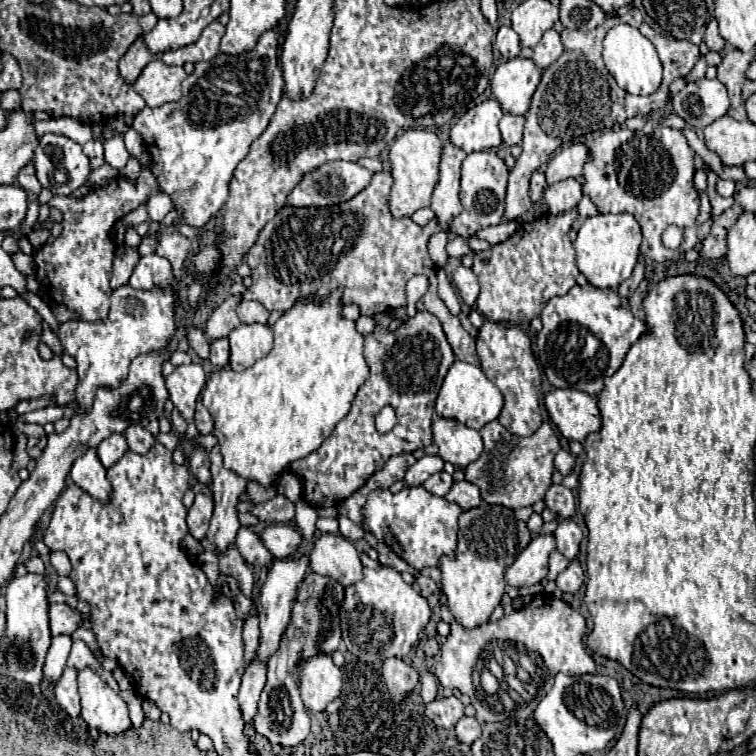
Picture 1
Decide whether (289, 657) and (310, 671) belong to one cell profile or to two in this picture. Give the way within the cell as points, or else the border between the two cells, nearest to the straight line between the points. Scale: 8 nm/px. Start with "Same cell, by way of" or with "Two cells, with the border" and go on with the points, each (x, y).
Two cells, with the border (310, 712), (305, 707), (300, 694), (299, 663), (302, 661), (302, 658), (312, 657), (318, 652), (332, 654)

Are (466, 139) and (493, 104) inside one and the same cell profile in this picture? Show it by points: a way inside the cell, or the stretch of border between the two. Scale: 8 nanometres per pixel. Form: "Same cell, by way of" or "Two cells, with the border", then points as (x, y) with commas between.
Same cell, by way of (473, 128)

